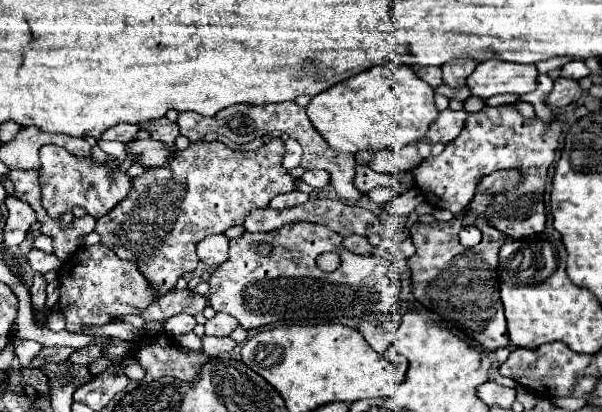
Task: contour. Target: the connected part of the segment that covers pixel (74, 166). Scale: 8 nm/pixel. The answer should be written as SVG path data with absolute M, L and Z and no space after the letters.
M43 145L39 155L41 155L39 183L43 189L41 201L51 217L59 217L67 211L73 211L73 207L83 207L87 209L89 215L103 217L131 191L133 179L127 175L127 171L121 171L119 165L111 167L107 161L97 163L93 157L81 159L57 145Z

